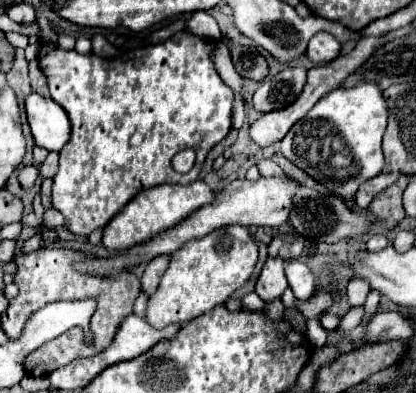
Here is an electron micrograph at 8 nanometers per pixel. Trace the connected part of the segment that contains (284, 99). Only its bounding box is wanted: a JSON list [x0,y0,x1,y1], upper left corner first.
[254,67,306,113]

